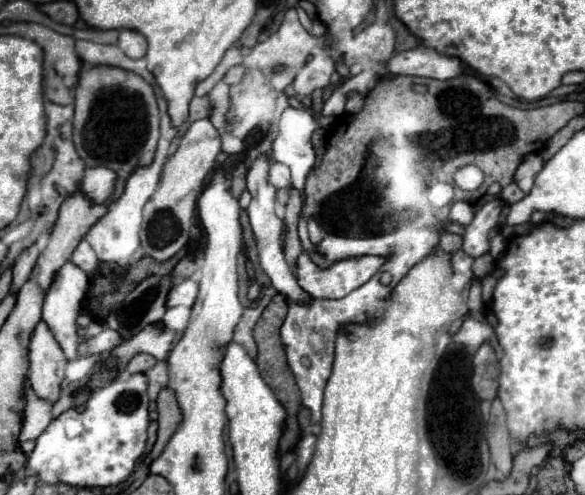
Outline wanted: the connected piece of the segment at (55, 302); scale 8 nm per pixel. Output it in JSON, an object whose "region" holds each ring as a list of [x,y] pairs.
{"region":[[[66,261],[62,265],[62,269],[58,269],[46,299],[44,299],[44,309],[42,309],[42,319],[48,323],[48,327],[52,329],[56,341],[60,343],[60,347],[64,349],[66,357],[72,361],[76,357],[76,349],[78,349],[78,337],[76,337],[76,317],[80,315],[80,307],[82,307],[82,297],[86,293],[88,287],[88,275],[78,269],[78,265],[74,265],[72,261]]]}

